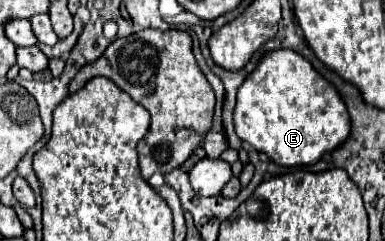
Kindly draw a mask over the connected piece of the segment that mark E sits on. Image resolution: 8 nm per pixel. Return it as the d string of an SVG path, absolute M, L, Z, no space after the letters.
M289 48L265 52L257 68L245 78L237 92L233 112L235 132L243 142L249 142L257 152L267 154L279 166L309 166L315 164L325 152L337 148L349 136L349 114L337 90L321 78L309 60Z

